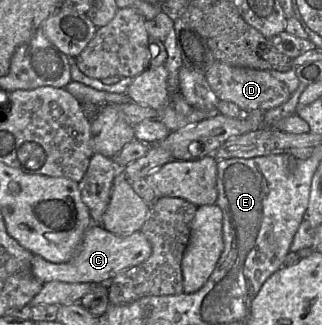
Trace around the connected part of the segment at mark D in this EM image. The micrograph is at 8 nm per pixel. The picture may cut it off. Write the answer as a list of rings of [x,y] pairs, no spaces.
[[[215,61],[204,76],[217,99],[235,104],[242,114],[255,111],[266,112],[283,104],[291,96],[283,82],[263,70],[234,67]]]

